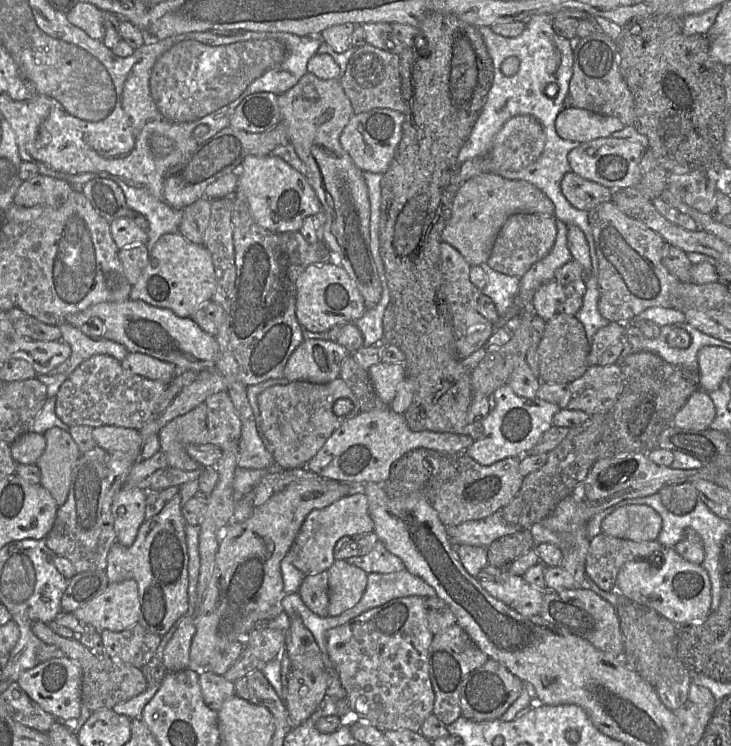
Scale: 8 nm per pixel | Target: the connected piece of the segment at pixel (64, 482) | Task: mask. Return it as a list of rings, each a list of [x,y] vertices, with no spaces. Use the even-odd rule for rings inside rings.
[[[59,427],[47,430],[44,436],[46,448],[36,462],[41,472],[40,484],[61,506],[68,498],[72,471],[81,452],[71,434]]]

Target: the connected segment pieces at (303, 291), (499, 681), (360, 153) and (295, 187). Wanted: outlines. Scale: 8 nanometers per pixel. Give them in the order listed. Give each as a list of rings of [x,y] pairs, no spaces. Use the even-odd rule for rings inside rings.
[[[338,262],[309,265],[299,275],[296,289],[296,318],[311,332],[328,332],[335,325],[355,322],[367,310],[357,286]]]
[[[489,658],[483,666],[472,671],[462,683],[461,715],[474,722],[500,719],[519,697],[524,686],[525,683],[520,678],[499,662]]]
[[[387,108],[353,114],[340,136],[341,145],[361,171],[384,174],[402,138],[403,122],[404,113]]]
[[[246,156],[238,170],[237,191],[246,201],[254,221],[262,228],[275,232],[297,232],[303,220],[315,216],[323,207],[306,176],[280,157]]]

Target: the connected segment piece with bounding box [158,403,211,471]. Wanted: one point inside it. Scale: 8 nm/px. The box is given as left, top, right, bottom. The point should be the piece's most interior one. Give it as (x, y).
(190, 428)

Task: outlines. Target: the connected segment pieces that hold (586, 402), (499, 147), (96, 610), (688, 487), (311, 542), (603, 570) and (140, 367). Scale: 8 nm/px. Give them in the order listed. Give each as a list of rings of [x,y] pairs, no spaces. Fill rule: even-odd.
[[[618,363],[590,366],[572,383],[567,409],[590,415],[604,415],[617,402],[622,389],[622,371]]]
[[[517,115],[510,118],[494,137],[488,154],[482,158],[474,158],[462,163],[460,184],[482,173],[499,173],[516,171],[532,164],[542,153],[546,136],[540,122],[531,115]]]
[[[134,579],[109,583],[97,597],[73,612],[97,631],[123,631],[138,624],[139,593]]]
[[[678,481],[662,487],[658,494],[664,507],[673,514],[690,513],[700,499],[698,492],[690,481]]]
[[[365,493],[346,495],[322,509],[312,510],[305,518],[290,549],[292,564],[303,574],[327,571],[335,561],[334,548],[344,536],[354,536],[374,531]]]
[[[601,533],[590,540],[585,574],[602,591],[616,591],[618,572],[626,562],[649,560],[650,564],[659,566],[660,560],[652,556],[662,549],[663,546],[657,541],[635,542]]]
[[[128,352],[121,366],[128,373],[164,383],[170,383],[178,373],[174,364],[139,352]]]

